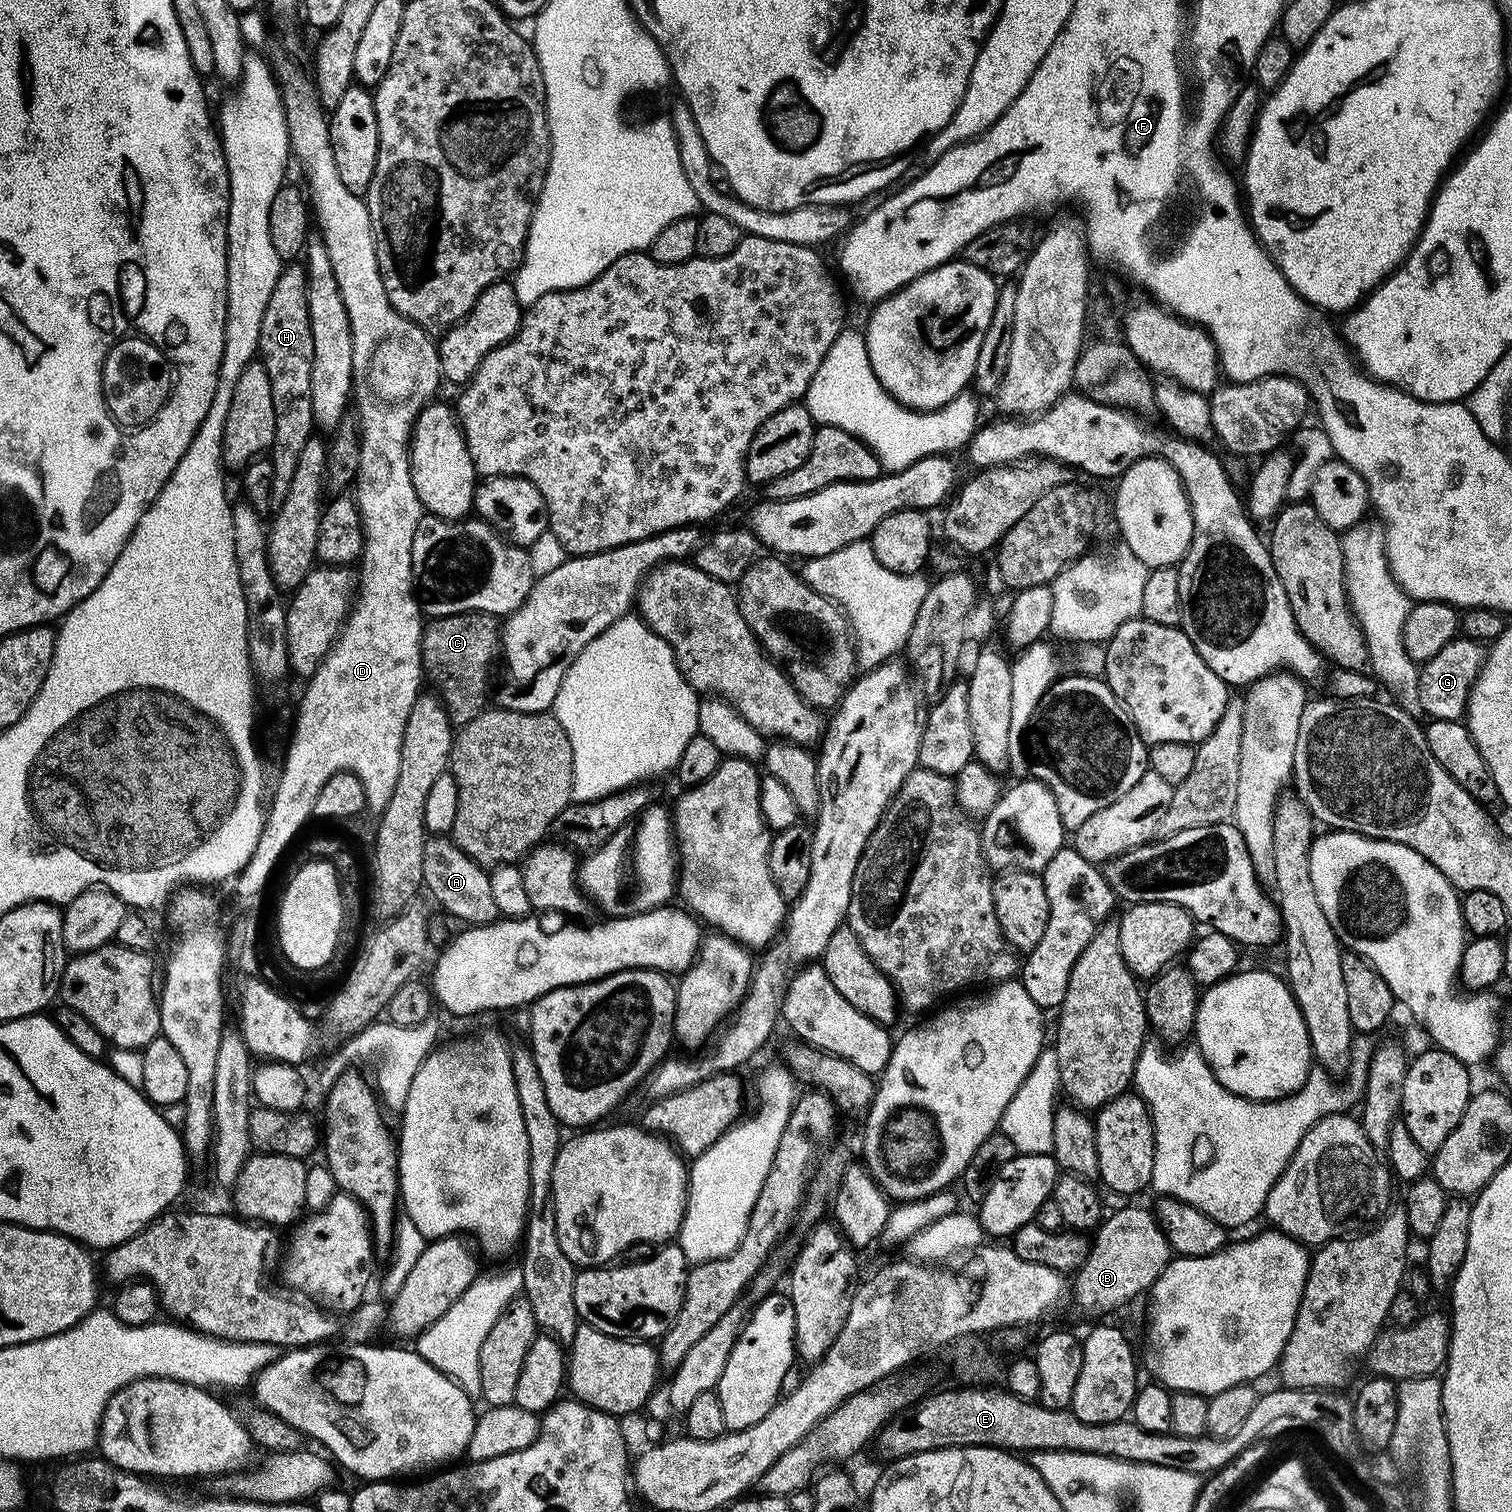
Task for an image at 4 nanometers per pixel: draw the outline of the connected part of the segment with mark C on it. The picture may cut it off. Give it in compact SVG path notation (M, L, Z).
M463 612L437 616L423 625L420 633L420 658L423 671L436 683L435 691L448 712L453 726L478 717L490 700L488 671L502 652L502 620L488 612Z

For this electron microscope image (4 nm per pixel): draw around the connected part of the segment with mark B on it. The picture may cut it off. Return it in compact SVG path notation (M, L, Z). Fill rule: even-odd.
M1120 1208L1103 1217L1099 1228L1095 1229L1094 1239L1088 1249L1086 1262L1075 1273L1076 1285L1071 1285L1070 1292L1076 1295L1076 1304L1084 1312L1108 1312L1111 1308L1120 1308L1131 1302L1135 1296L1149 1291L1156 1279L1166 1270L1169 1260L1173 1259L1172 1247L1166 1234L1160 1229L1160 1221L1151 1211L1144 1208Z

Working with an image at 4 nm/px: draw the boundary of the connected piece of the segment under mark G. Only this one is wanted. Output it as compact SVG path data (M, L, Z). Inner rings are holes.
M1457 638L1446 642L1434 658L1419 669L1418 695L1425 717L1434 720L1460 720L1467 713L1474 682L1484 665L1486 648L1479 640Z

